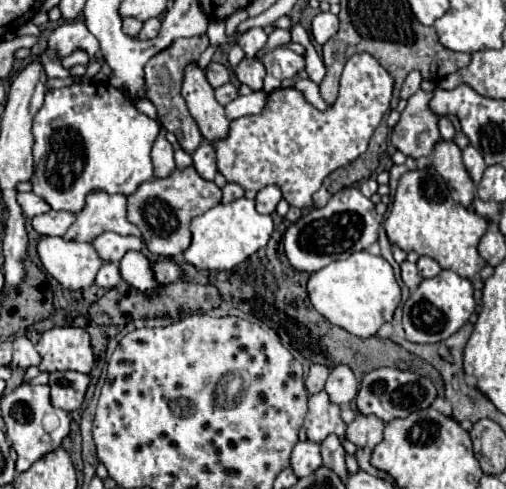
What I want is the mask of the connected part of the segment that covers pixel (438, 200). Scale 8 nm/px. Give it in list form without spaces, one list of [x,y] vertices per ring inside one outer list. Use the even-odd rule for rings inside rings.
[[[433,165],[401,175],[391,213],[383,223],[391,245],[397,245],[407,253],[415,251],[433,257],[443,269],[451,269],[465,279],[471,279],[485,267],[485,259],[477,253],[477,245],[485,235],[487,225],[489,223],[477,213],[451,199],[443,177]]]

